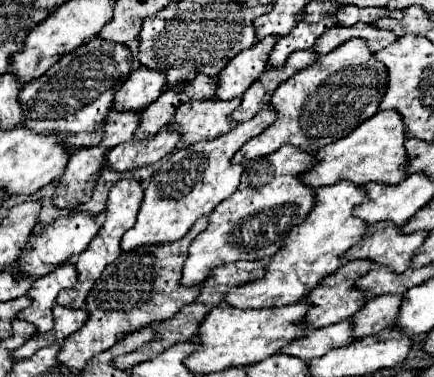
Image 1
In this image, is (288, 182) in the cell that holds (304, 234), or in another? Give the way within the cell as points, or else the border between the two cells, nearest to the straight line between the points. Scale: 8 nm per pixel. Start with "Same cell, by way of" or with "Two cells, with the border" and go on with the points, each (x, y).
Two cells, with the border (281, 249), (286, 242), (287, 235), (297, 225), (303, 224), (303, 221), (307, 220), (307, 215), (309, 215), (313, 205), (315, 205), (314, 190)

